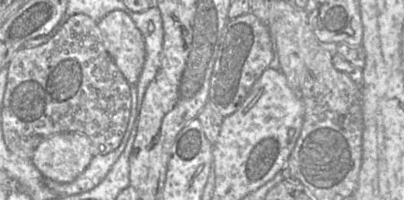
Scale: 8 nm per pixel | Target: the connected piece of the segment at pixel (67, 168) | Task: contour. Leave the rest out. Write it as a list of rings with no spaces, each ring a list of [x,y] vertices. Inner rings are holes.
[[[65,132],[45,138],[30,160],[46,179],[69,183],[85,170],[91,158],[90,140],[85,134]]]

